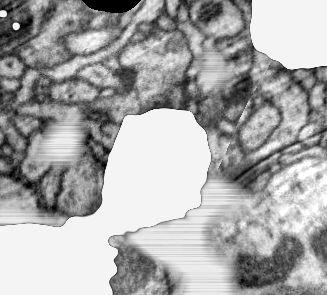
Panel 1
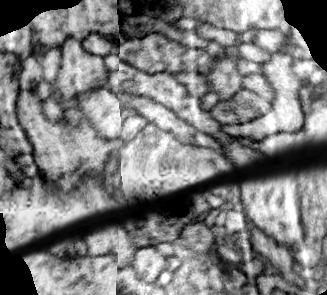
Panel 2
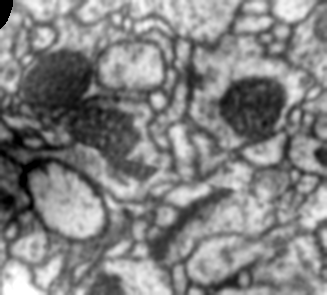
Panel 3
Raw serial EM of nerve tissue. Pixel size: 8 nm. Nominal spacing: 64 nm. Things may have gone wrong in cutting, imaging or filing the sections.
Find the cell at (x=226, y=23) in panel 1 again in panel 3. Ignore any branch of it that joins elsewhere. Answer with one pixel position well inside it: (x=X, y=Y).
(x=294, y=6)

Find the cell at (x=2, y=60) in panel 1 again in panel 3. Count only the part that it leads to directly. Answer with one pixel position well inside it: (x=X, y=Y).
(x=44, y=38)

